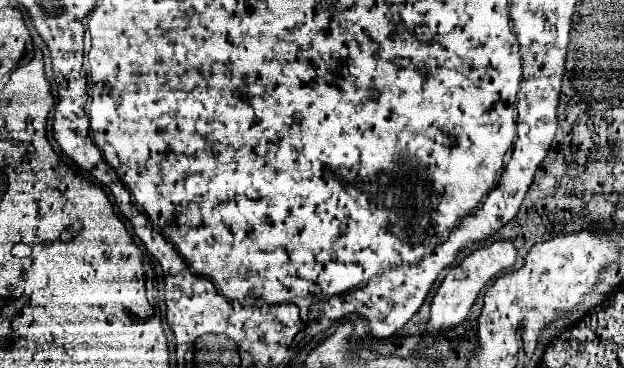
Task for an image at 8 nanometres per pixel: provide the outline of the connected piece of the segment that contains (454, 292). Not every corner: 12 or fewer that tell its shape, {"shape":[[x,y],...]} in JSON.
{"shape":[[511,242],[465,256],[433,296],[425,334],[467,318],[489,280],[515,264]]}

